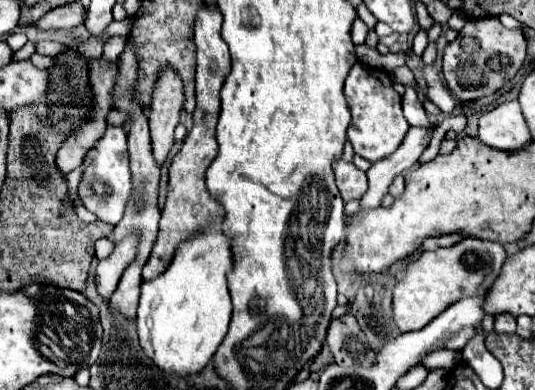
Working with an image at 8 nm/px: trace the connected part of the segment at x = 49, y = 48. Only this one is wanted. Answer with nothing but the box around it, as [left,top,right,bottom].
[37,41,67,57]

